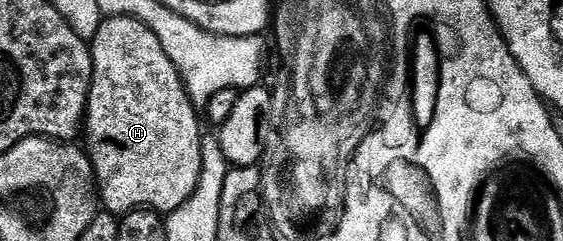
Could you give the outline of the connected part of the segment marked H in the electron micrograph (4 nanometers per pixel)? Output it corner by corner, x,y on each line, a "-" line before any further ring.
111,16
102,19
99,30
91,41
91,51
93,54
93,85
89,91
89,106
83,132
86,137
89,135
87,155
93,164
93,172
97,175
99,200
104,211
124,214
134,212
136,208
147,208
162,214
173,212
179,206
183,206
183,202
187,202
187,198
191,198
201,173
201,145
203,143
201,124
197,121
198,109
195,107
193,99
189,97
189,90
185,86
185,81
181,79
181,74
171,62
171,58
167,58
159,38
155,38
155,34
142,20
136,20
133,16

